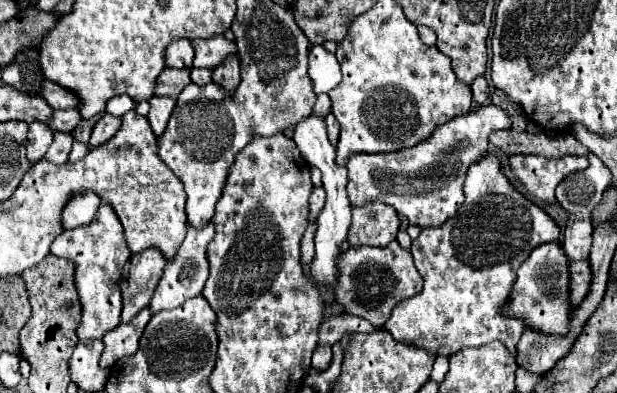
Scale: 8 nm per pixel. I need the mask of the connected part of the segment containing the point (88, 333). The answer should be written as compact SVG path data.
M102 204L94 222L88 226L80 226L74 230L64 230L60 236L54 238L50 252L60 258L68 258L74 262L74 282L82 302L82 320L76 328L80 340L88 338L102 338L106 332L114 330L120 322L122 298L120 298L120 270L132 256L128 250L128 242L122 232L122 224L116 218L114 210L108 204Z

